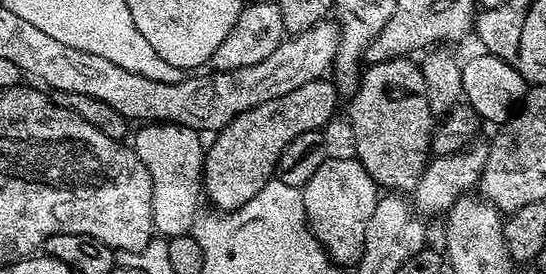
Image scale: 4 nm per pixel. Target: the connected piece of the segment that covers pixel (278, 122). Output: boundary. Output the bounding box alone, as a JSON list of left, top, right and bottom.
[203,79,338,212]

